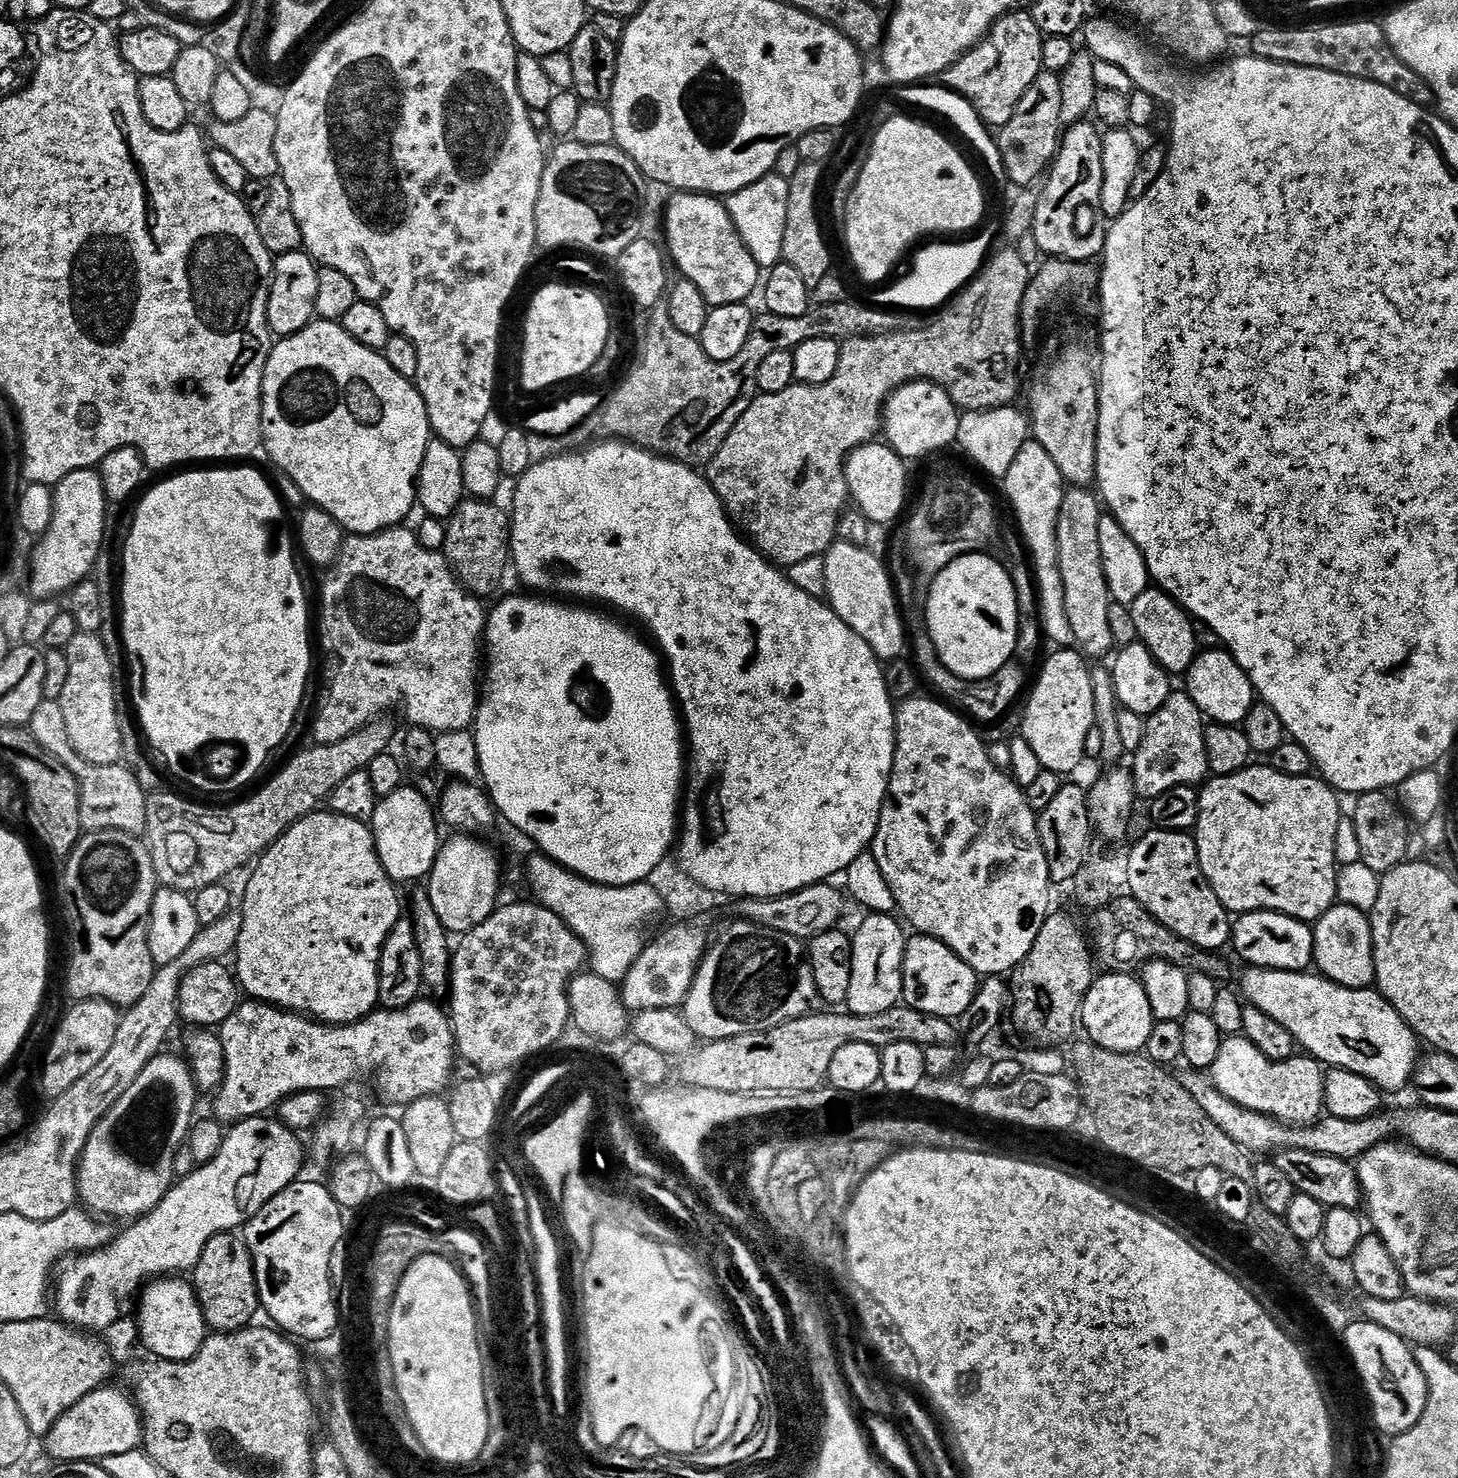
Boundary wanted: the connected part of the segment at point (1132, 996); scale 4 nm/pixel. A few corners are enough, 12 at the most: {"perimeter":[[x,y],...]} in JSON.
{"perimeter":[[1105,971],[1080,1007],[1083,1035],[1143,1053],[1154,1025],[1135,975]]}

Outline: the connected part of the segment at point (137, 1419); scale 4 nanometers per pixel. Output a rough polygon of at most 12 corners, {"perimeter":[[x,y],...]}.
{"perimeter":[[127,1391],[86,1394],[48,1429],[56,1462],[101,1462],[141,1447]]}

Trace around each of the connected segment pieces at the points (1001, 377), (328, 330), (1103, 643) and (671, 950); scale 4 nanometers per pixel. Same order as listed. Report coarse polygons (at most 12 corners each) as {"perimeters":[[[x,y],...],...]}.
{"perimeters":[[[994,256],[933,324],[843,341],[757,395],[706,479],[787,570],[823,556],[848,455],[903,384],[1013,403],[1030,268]],[[343,323],[266,362],[263,451],[345,533],[417,507],[426,402]],[[1069,487],[1058,514],[1064,614],[1085,657],[1111,653],[1102,504]],[[677,923],[638,952],[629,1013],[679,1009],[710,940]]]}

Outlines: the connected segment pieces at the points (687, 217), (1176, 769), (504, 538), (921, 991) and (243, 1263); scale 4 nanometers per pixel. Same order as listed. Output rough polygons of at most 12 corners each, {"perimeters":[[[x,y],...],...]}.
{"perimeters":[[[677,191],[675,271],[712,308],[751,301],[762,269],[723,199]],[[1172,690],[1131,757],[1137,797],[1209,775],[1206,717]],[[465,498],[442,551],[456,579],[487,598],[510,568],[510,516]],[[908,940],[903,1003],[955,1021],[978,974],[941,940]],[[220,1233],[192,1285],[211,1331],[238,1332],[259,1311],[252,1257]]]}

